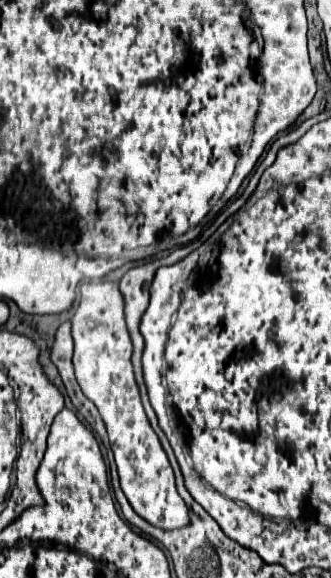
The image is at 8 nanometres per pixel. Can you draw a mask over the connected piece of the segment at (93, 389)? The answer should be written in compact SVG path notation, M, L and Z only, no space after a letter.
M86 281L80 285L80 305L72 317L72 337L74 337L74 373L76 379L84 391L84 395L96 405L100 411L108 437L110 437L110 447L118 465L118 475L120 475L120 485L122 491L126 493L132 509L146 519L150 525L156 525L160 529L178 529L186 527L190 521L188 517L188 507L184 499L178 495L176 485L174 485L174 473L168 463L168 457L160 445L158 435L150 427L150 421L144 413L142 401L140 401L140 389L134 379L134 369L132 369L132 339L126 329L126 319L124 319L124 299L118 287L118 281Z

